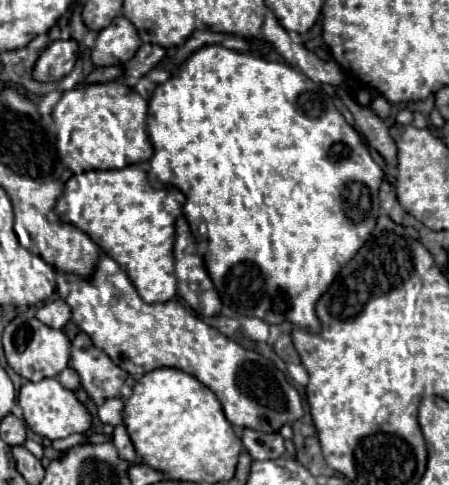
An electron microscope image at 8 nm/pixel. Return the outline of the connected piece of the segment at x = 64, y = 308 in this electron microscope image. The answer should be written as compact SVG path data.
M60 298L54 302L48 302L36 310L36 318L40 322L44 322L46 326L52 326L52 328L64 328L68 324L70 316L72 316L70 306Z

